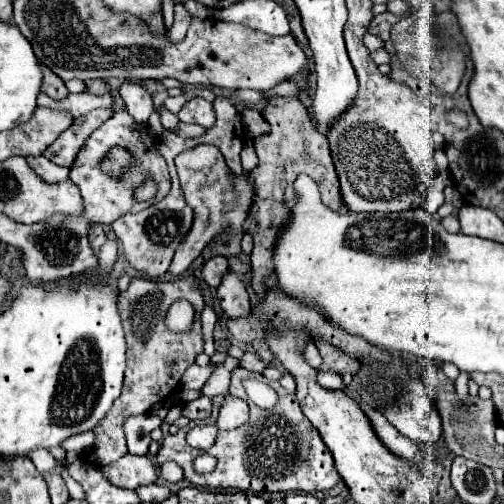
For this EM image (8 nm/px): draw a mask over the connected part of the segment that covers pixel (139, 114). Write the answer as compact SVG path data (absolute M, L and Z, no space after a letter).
M125 81L119 87L119 95L121 95L127 111L133 115L133 119L137 123L147 123L149 115L155 109L153 101L151 101L151 95L139 83L131 83L131 81Z

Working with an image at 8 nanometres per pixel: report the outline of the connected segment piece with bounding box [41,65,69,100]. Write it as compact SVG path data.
M41 65L41 69L43 69L43 93L46 93L55 100L64 99L69 95L69 91L67 91L65 83L61 81L61 77L53 75L51 70L43 67L43 65Z

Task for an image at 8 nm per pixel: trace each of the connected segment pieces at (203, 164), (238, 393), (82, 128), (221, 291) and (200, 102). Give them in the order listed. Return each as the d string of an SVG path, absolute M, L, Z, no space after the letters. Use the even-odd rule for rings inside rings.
M199 145L195 149L189 149L185 153L181 153L175 159L177 165L177 173L181 179L181 187L185 191L185 199L191 205L191 209L195 211L195 219L191 225L191 231L183 237L181 245L175 251L173 263L171 263L171 273L173 277L179 277L183 271L189 269L189 265L201 255L201 251L221 233L227 235L237 235L237 233L245 233L243 223L245 217L249 215L255 191L247 179L247 173L243 173L243 177L237 177L233 173L229 173L221 151L217 147L211 145Z
M243 367L233 369L231 373L231 389L229 393L233 397L241 397L247 401L249 405L249 421L233 431L219 431L215 443L209 449L195 449L185 441L185 435L189 429L193 429L195 425L215 425L217 423L217 415L219 409L223 405L223 395L213 397L213 413L209 419L203 421L191 421L187 425L187 429L179 429L177 435L167 435L163 439L163 445L157 453L157 461L159 465L165 461L175 461L183 467L185 471L185 479L195 485L195 487L213 487L213 489L241 489L241 491L253 491L253 493L273 493L273 491L303 491L303 493L323 493L331 487L335 487L339 483L339 473L335 469L331 451L327 449L327 445L321 441L321 435L317 433L317 429L313 429L313 425L309 425L309 419L303 415L299 401L295 399L295 395L285 393L285 389L281 389L281 385L277 381L271 381L271 387L277 391L279 401L273 409L261 409L257 407L253 401L249 401L241 381L245 377L255 377L259 381L269 383L261 373L251 373ZM199 455L211 455L217 459L217 465L211 473L197 473L193 469L195 457Z
M97 109L95 113L83 115L79 121L73 121L73 125L65 133L61 133L43 155L51 159L53 163L57 163L57 165L71 167L77 153L79 153L79 149L83 147L85 139L97 127L101 127L111 115L113 115L113 109Z
M231 269L225 273L221 285L217 287L217 297L229 317L245 317L251 309L245 283Z
M201 97L191 99L189 103L183 105L183 109L177 113L177 117L183 123L197 123L203 127L211 127L215 123L215 113L213 113L213 105Z

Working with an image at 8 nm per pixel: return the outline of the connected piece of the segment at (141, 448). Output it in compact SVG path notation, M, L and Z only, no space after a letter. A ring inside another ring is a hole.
M143 413L143 415L131 415L131 417L127 417L125 423L123 423L123 431L125 431L125 437L127 437L129 453L147 455L149 443L151 443L149 433L155 427L161 427L161 423L163 421L157 419L157 417L153 417L153 413Z

